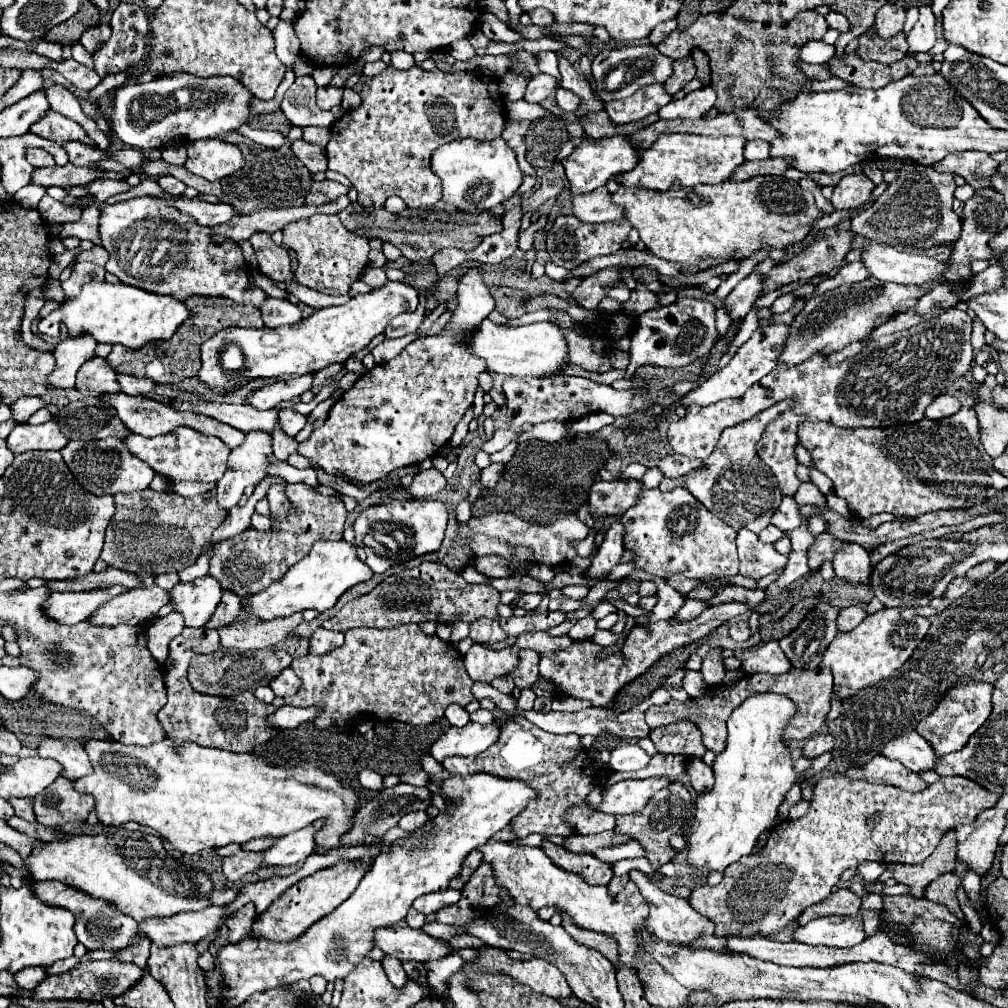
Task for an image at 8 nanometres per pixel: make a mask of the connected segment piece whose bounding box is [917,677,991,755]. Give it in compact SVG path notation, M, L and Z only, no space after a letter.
M963 677L945 697L939 701L935 711L917 725L917 733L925 737L937 755L947 755L951 751L963 749L967 739L987 721L991 715L991 685L983 681L973 681Z

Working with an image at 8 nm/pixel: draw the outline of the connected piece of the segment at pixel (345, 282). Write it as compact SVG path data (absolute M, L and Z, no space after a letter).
M315 215L287 223L283 229L283 245L297 255L295 281L325 295L345 295L353 281L369 265L369 239L359 237L343 227L337 215Z

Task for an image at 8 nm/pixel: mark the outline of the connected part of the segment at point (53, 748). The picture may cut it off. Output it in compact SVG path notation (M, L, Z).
M43 739L37 753L39 753L39 757L49 757L49 759L59 761L63 765L63 769L67 769L69 779L79 779L79 777L93 773L85 747L79 741Z

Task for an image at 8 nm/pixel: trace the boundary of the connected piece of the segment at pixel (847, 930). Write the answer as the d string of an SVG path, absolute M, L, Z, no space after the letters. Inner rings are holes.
M821 917L793 931L793 941L805 945L827 945L849 949L865 939L859 917Z

